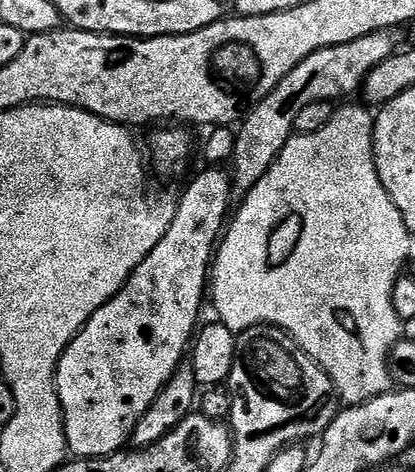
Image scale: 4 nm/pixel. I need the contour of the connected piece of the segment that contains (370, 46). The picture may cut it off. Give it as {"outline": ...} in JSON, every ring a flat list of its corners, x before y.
{"outline":[[392,31,367,34,363,38,355,38,355,42,347,42,339,46,331,46,303,58,263,102,250,108,247,115,240,121,236,129,237,141,235,154,231,161,231,179,233,181,233,195,243,198,271,170,275,158,287,146,287,142,295,135,295,117,311,102,338,102,352,92,362,91,367,74,379,66,389,56,398,51,399,45]]}

